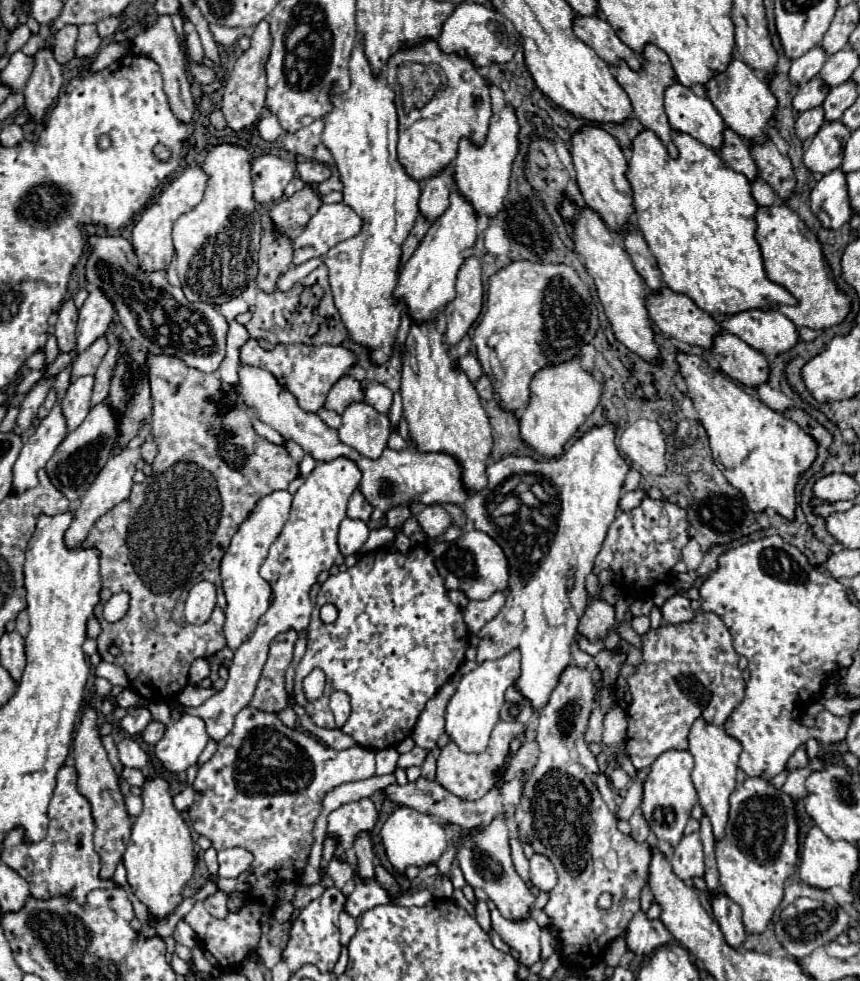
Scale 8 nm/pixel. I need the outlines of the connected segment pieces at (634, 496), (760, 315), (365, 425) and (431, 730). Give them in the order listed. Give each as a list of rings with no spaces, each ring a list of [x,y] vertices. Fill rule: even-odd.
[[[642,488],[632,490],[632,492],[626,492],[622,496],[622,500],[620,500],[620,510],[632,510],[632,508],[636,508],[642,502],[644,496],[646,496],[646,490],[642,490]]]
[[[778,308],[766,312],[738,312],[722,320],[722,328],[770,358],[792,350],[800,340],[796,324],[788,320]]]
[[[352,404],[342,414],[338,436],[368,460],[378,460],[388,448],[390,420],[370,404]]]
[[[454,674],[442,686],[442,690],[436,694],[436,698],[432,698],[432,702],[428,702],[424,714],[420,716],[420,722],[416,724],[416,730],[412,730],[412,740],[416,742],[416,746],[428,748],[428,750],[432,750],[436,746],[438,736],[444,732],[446,706],[450,702],[450,698],[454,696],[458,682],[460,682],[460,676]]]

